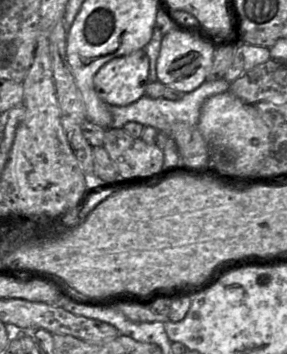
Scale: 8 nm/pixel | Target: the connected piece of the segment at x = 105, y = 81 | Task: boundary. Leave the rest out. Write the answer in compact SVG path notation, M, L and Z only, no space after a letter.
M142 48L105 63L94 76L94 88L108 105L126 106L145 95L148 75L149 57Z

